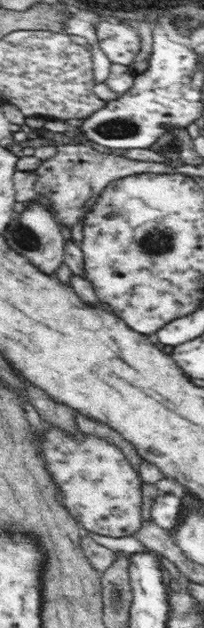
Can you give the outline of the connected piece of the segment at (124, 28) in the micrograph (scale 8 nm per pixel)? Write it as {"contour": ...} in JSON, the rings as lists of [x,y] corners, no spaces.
{"contour":[[[101,20],[96,27],[98,45],[113,64],[129,66],[141,51],[137,25],[125,20]]]}

